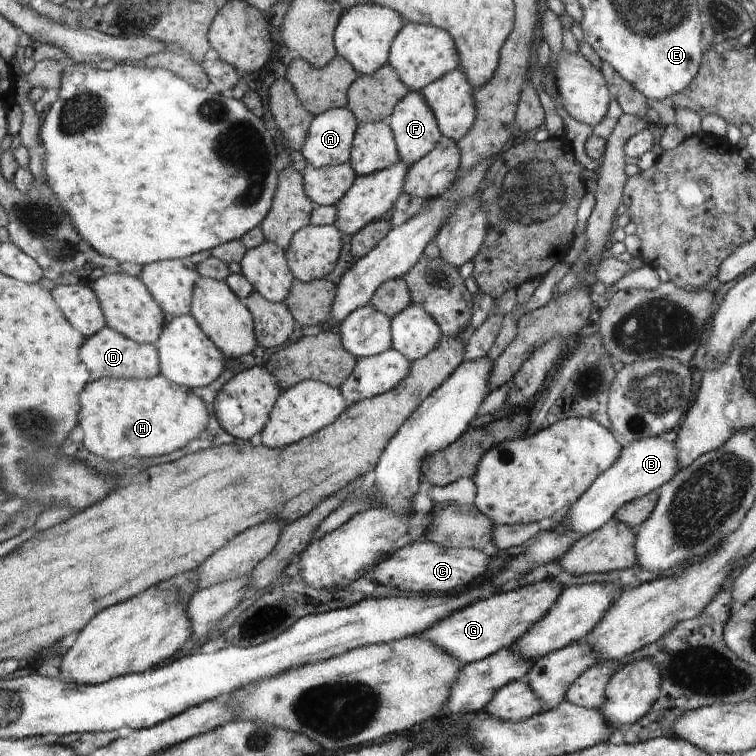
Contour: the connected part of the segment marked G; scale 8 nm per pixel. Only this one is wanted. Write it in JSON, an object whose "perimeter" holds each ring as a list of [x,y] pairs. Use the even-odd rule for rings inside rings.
{"perimeter":[[[542,580],[510,591],[498,592],[462,608],[460,612],[450,614],[442,622],[428,628],[421,634],[421,638],[426,638],[436,648],[460,660],[462,664],[480,661],[499,650],[515,645],[518,638],[524,636],[526,630],[530,630],[530,626],[534,626],[550,612],[550,608],[556,604],[564,589],[565,587],[558,582]]]}

